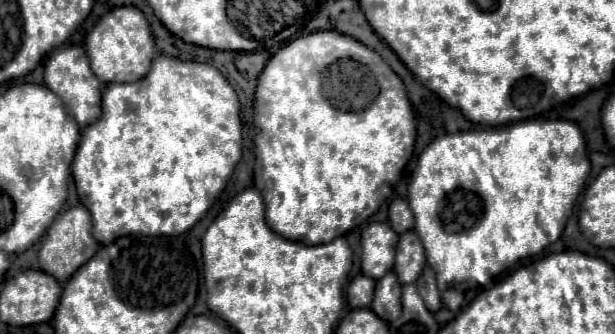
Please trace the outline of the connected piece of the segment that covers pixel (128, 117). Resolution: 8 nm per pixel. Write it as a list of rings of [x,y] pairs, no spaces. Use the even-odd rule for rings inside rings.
[[[156,57],[152,63],[152,69],[146,77],[142,77],[136,83],[128,83],[128,85],[116,85],[110,83],[106,85],[104,97],[102,97],[102,115],[96,123],[88,125],[82,131],[82,139],[80,139],[80,147],[76,151],[76,159],[72,163],[72,175],[76,181],[76,191],[78,197],[82,201],[82,205],[90,211],[92,215],[92,235],[96,241],[100,241],[102,245],[112,243],[116,237],[122,235],[182,235],[188,229],[192,229],[204,215],[206,211],[212,207],[212,203],[216,201],[216,197],[220,195],[220,191],[226,187],[228,177],[232,175],[236,163],[240,161],[242,153],[240,153],[240,143],[242,143],[242,123],[240,123],[240,101],[236,91],[230,87],[230,83],[222,77],[222,73],[218,69],[214,69],[212,65],[206,63],[196,63],[196,61],[174,61],[168,57]]]

